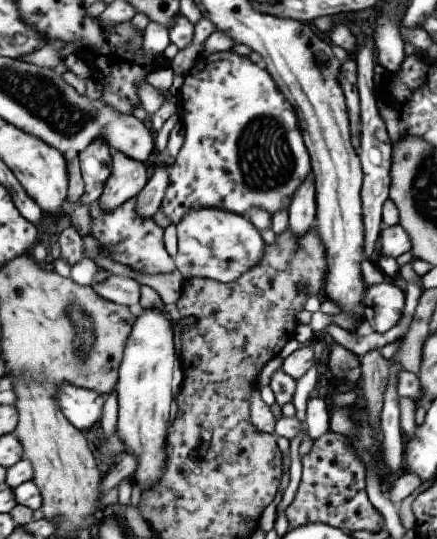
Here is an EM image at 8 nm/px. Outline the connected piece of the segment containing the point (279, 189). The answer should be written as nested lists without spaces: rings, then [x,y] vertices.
[[[225,50],[208,54],[203,53],[197,59],[197,63],[193,65],[193,68],[183,75],[183,79],[184,82],[179,92],[179,118],[181,119],[181,123],[184,124],[185,139],[182,148],[176,155],[175,164],[168,167],[169,183],[161,205],[165,215],[176,225],[181,216],[185,215],[185,212],[191,208],[221,208],[229,210],[231,213],[241,214],[242,216],[246,215],[246,211],[249,208],[261,208],[267,210],[270,214],[287,209],[294,191],[306,180],[308,173],[312,171],[312,167],[308,149],[301,135],[297,114],[293,106],[277,87],[271,74],[266,68],[262,69],[259,65],[253,63],[249,56],[239,55],[233,50]]]

